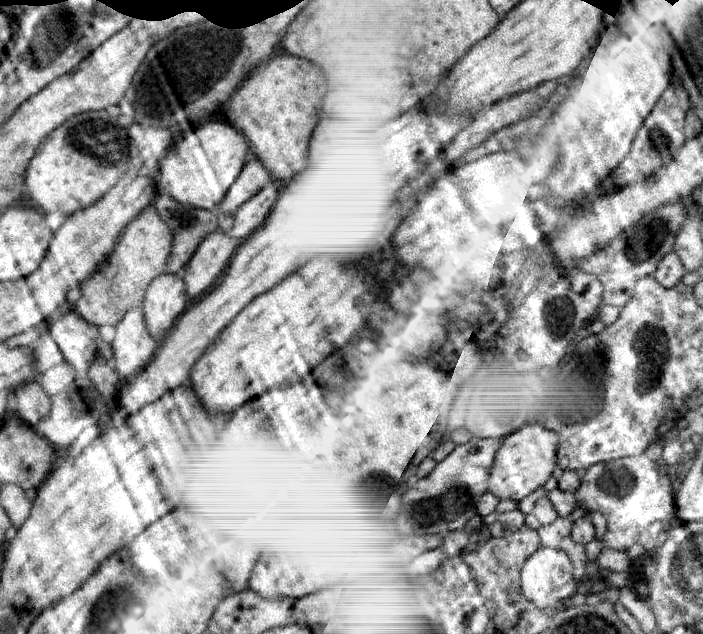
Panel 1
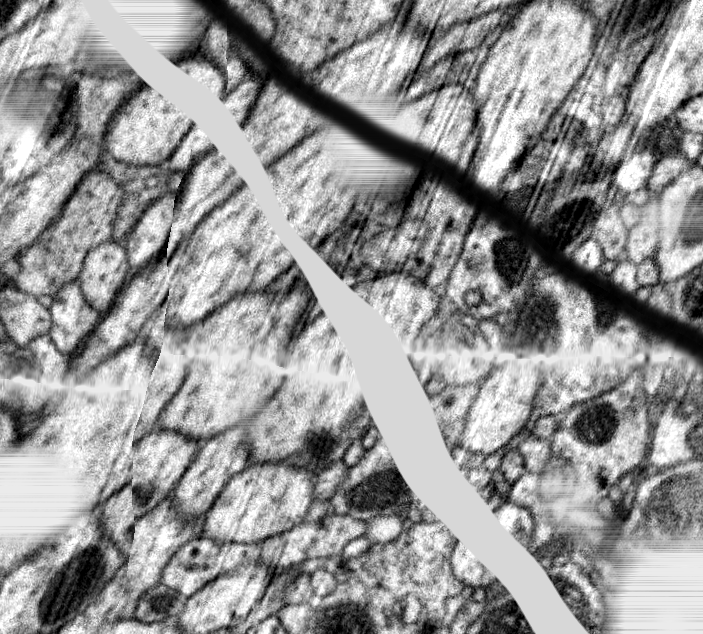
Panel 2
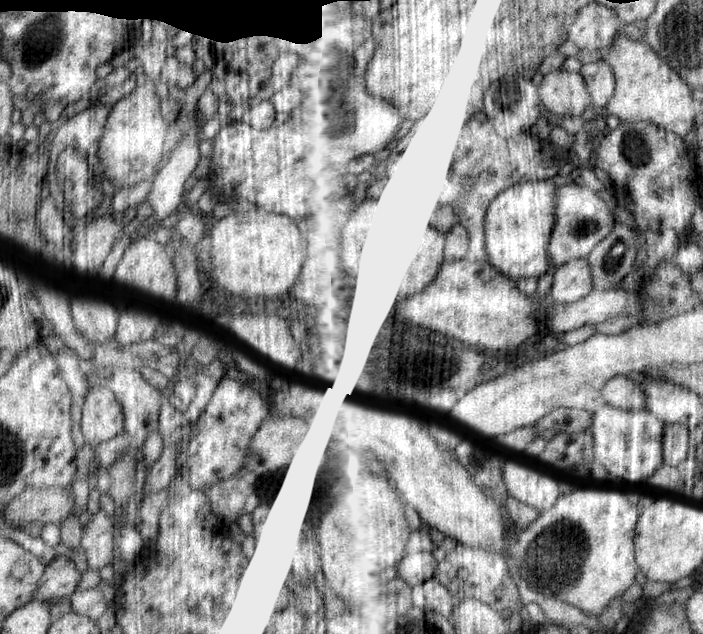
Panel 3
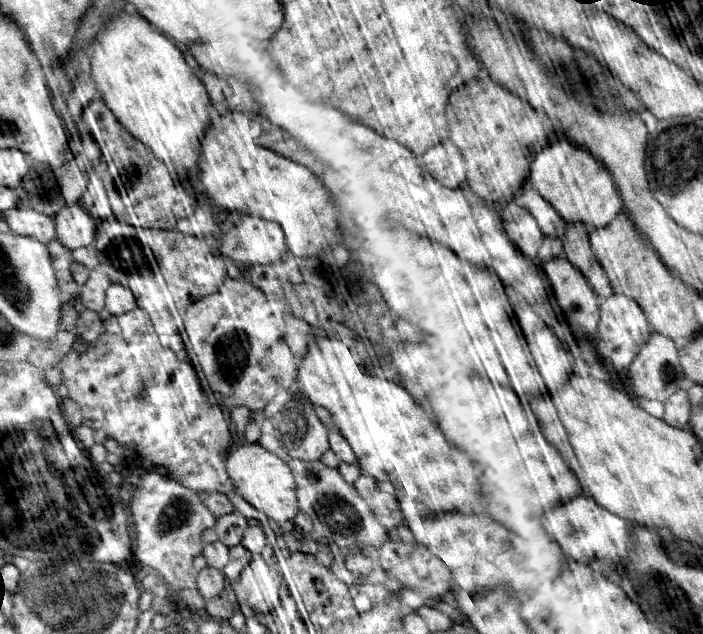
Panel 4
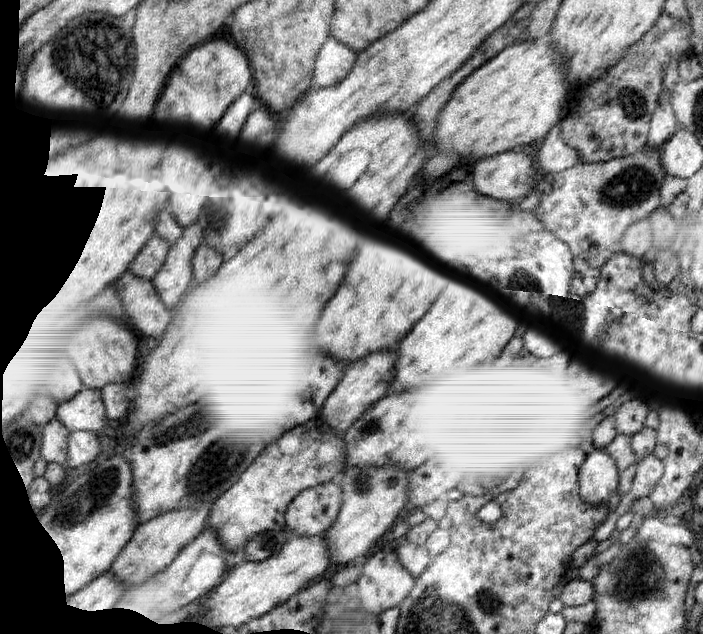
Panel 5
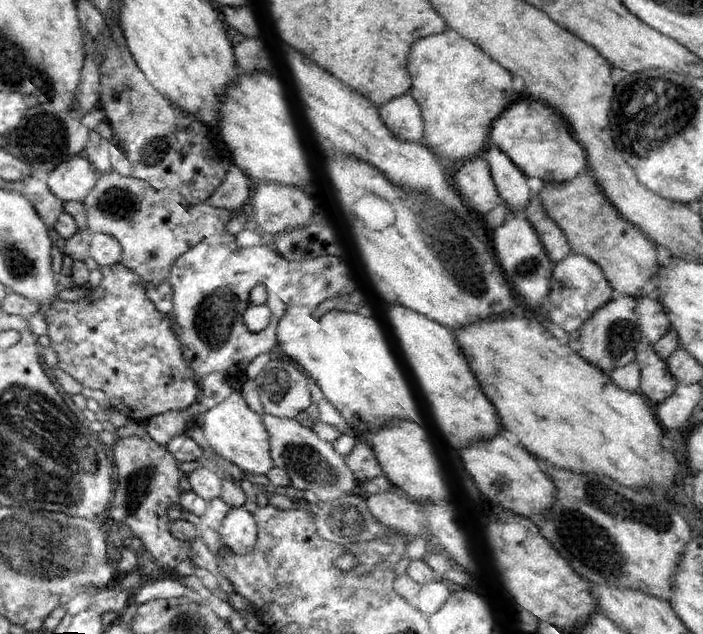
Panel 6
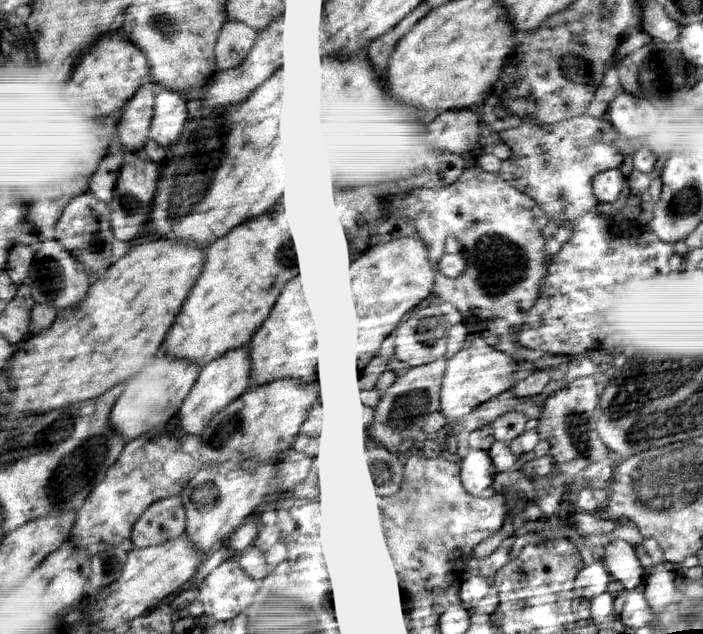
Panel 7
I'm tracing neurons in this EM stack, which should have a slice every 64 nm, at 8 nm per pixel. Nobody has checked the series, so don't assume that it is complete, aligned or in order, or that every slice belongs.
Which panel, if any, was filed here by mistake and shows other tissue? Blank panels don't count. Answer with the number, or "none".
3

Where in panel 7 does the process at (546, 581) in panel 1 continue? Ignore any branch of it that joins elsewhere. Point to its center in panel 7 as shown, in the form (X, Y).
(477, 472)

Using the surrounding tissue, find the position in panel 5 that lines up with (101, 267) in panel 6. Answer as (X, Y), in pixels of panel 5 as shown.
(640, 259)

